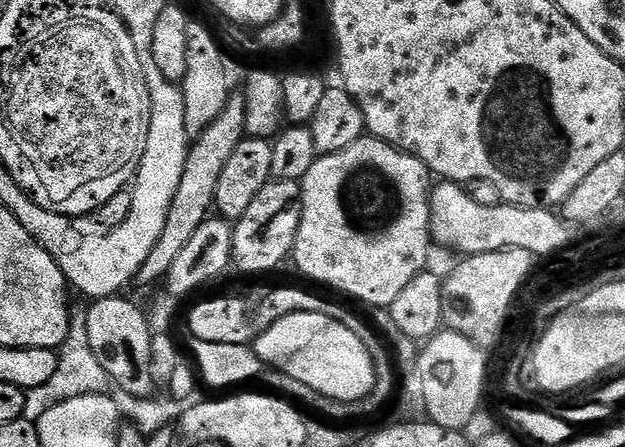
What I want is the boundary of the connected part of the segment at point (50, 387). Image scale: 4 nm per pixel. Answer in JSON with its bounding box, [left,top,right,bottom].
[23,312,111,423]

